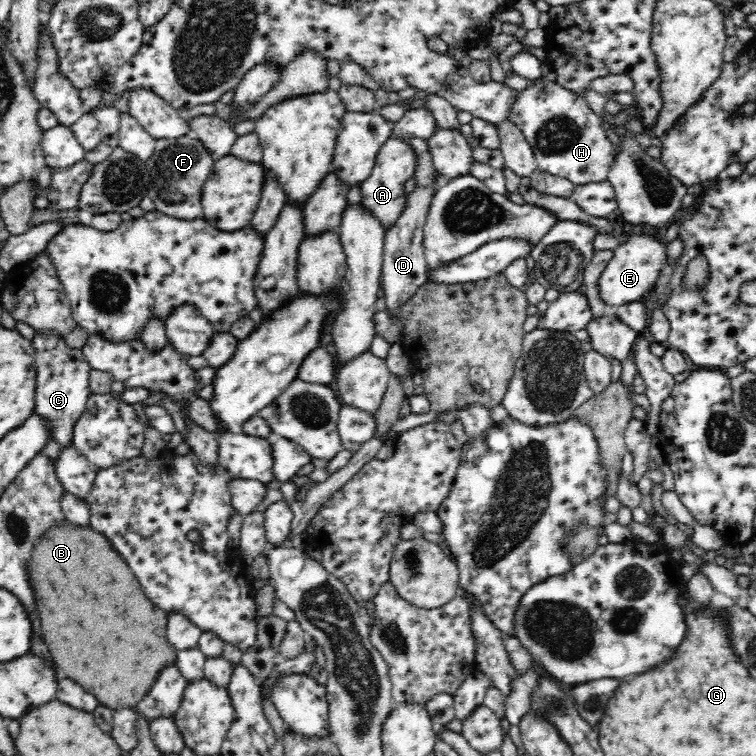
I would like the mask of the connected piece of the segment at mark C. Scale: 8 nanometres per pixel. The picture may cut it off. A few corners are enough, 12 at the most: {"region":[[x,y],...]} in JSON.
{"region":[[36,332],[34,414],[68,448],[92,368],[64,337]]}

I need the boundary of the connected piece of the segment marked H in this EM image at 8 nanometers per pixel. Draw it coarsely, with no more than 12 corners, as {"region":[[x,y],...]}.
{"region":[[548,74],[510,121],[537,169],[604,182],[616,158],[585,98]]}

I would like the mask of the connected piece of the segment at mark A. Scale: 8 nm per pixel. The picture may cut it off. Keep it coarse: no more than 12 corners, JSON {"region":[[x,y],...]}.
{"region":[[389,139],[372,175],[359,187],[359,205],[384,231],[406,208],[404,184],[415,178],[417,155]]}

